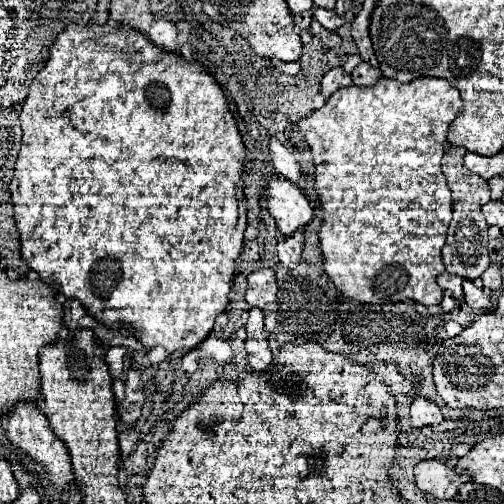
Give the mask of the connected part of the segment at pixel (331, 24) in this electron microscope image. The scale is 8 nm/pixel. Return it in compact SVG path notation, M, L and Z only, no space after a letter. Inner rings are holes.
M314 8L314 20L318 20L330 32L338 30L344 24L344 16L338 16L334 10L326 10L326 8Z

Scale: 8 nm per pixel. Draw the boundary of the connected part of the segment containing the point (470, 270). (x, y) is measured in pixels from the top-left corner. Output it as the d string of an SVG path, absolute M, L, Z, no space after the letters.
M456 212L448 228L448 238L442 248L442 262L446 272L476 280L488 268L488 226L482 212L476 216L464 216L456 224Z

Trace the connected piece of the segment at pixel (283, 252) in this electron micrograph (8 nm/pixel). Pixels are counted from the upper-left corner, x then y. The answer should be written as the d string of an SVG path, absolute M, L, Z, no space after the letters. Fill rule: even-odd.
M296 232L294 236L284 238L284 242L278 244L280 264L292 270L302 260L302 256L300 256L302 248L304 248L304 236L302 236L302 232Z

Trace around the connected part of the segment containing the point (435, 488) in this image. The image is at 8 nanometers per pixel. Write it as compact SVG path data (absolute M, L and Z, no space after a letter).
M422 460L420 464L416 464L414 472L420 490L430 492L436 498L444 498L444 500L454 498L458 494L460 484L470 480L468 474L456 474L440 460Z

